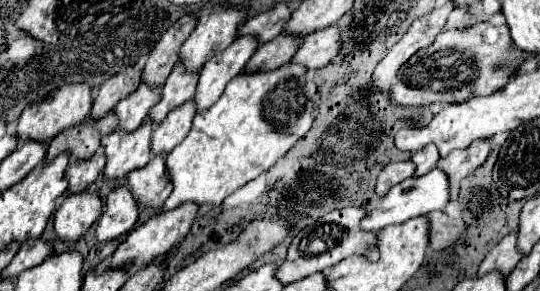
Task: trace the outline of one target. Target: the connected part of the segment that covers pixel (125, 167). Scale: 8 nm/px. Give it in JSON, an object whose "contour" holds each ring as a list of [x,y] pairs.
{"contour":[[[143,121],[141,129],[131,133],[115,129],[115,133],[103,137],[101,145],[107,157],[107,179],[123,179],[129,171],[139,169],[151,161],[151,131],[153,121]]]}

